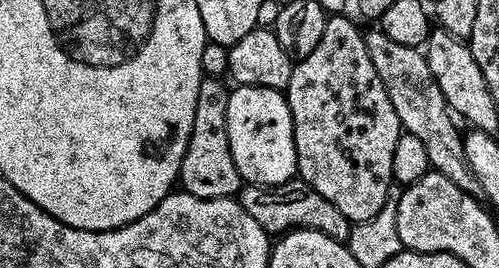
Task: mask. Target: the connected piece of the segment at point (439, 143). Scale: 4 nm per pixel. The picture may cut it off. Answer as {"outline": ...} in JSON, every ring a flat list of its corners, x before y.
{"outline":[[380,27,366,28,364,34,367,55,371,55,375,72,379,74,379,79,383,79,387,99,391,99,395,115,399,115,402,130,422,141,423,148,427,151,430,170,439,175,447,175,447,179,451,179,455,187,467,191,467,195,483,198,483,187,479,187,475,171,471,171,471,166,467,164,467,155,463,151,462,130,457,130,458,122,443,99,443,91,439,91,439,83,435,83,435,75,431,75,431,67,424,52,415,46,395,43]]}

